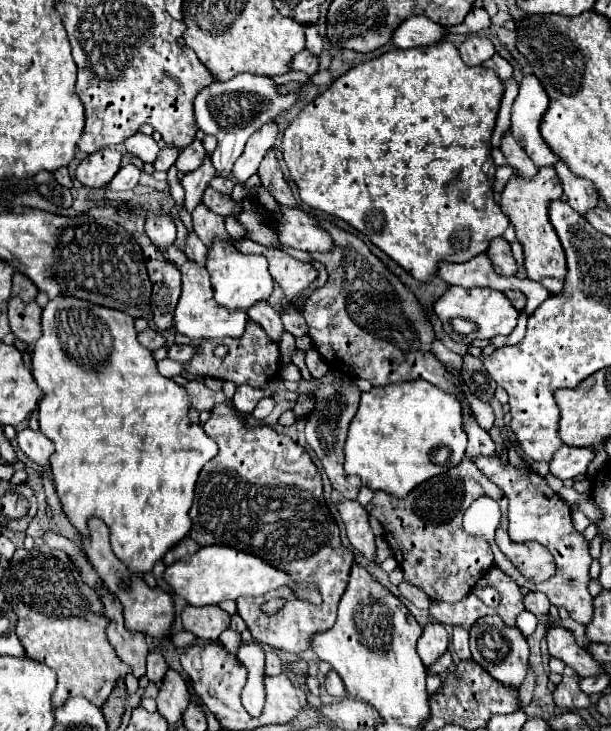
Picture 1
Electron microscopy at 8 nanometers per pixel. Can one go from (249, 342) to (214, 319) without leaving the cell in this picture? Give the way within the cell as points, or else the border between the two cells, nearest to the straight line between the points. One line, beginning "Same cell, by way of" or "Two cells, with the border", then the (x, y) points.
Two cells, with the border (177, 333), (192, 339), (218, 340), (228, 337), (234, 339), (241, 338), (248, 319)

